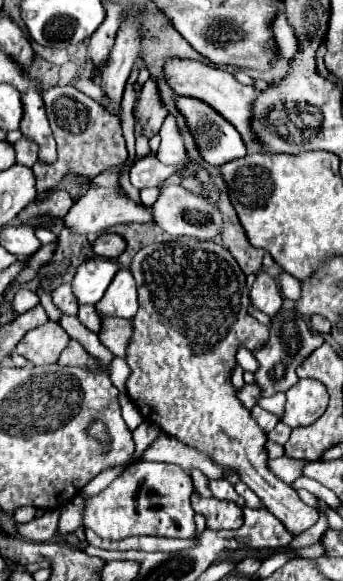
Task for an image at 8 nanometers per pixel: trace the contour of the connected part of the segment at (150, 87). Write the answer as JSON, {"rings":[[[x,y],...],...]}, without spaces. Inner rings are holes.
{"rings":[[[150,77],[140,91],[140,101],[136,103],[136,115],[140,117],[140,123],[148,137],[160,131],[160,125],[166,117],[166,109],[158,95],[158,83],[154,77]]]}

